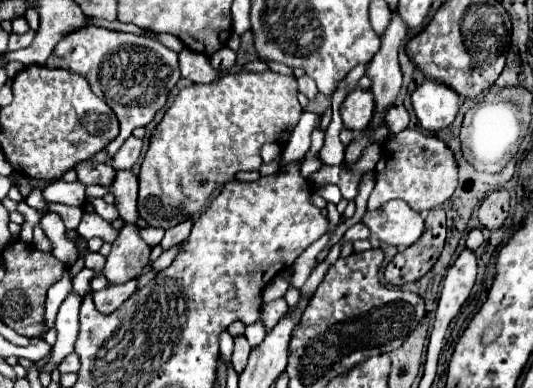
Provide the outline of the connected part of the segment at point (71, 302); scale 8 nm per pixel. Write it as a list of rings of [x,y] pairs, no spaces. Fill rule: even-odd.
[[[70,290],[70,294],[66,296],[66,300],[62,302],[62,306],[58,310],[58,316],[54,322],[54,328],[58,330],[58,340],[52,348],[50,362],[46,364],[46,370],[50,370],[50,372],[54,370],[56,364],[62,362],[64,356],[74,352],[74,342],[76,342],[78,330],[80,330],[80,320],[78,320],[80,302],[82,302],[80,294],[76,290]]]

